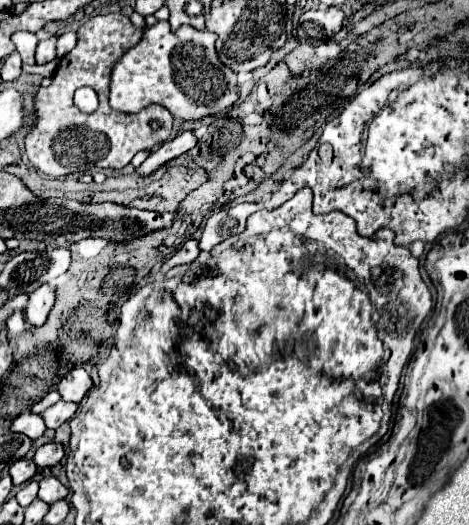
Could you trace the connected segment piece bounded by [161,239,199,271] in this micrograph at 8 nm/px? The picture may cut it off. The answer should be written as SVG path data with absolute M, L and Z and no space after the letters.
M189 239L183 243L183 247L163 263L163 271L169 271L171 267L177 267L177 265L183 265L183 263L191 263L195 257L199 255L199 247L197 247L197 241L195 239Z

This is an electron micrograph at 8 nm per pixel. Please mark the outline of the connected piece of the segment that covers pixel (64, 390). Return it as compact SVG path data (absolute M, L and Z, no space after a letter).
M75 367L71 369L57 385L57 391L61 395L63 401L73 401L73 403L79 403L85 393L91 389L91 377L89 373L83 369L83 367Z

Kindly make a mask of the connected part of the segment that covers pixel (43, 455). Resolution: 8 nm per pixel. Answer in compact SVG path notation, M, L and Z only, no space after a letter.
M47 443L35 451L35 465L37 467L53 467L63 459L63 445L61 443Z

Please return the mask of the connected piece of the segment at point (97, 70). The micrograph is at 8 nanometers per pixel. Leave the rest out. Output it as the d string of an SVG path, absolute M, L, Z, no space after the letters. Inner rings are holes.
M121 13L95 15L81 25L81 29L77 31L77 45L73 47L73 51L69 51L59 61L59 67L53 75L53 83L35 93L35 103L33 103L35 105L35 117L33 117L33 123L25 135L25 153L27 153L27 157L35 169L39 169L41 173L45 173L49 177L63 177L69 173L91 171L91 169L101 169L101 167L123 169L127 163L131 163L131 159L137 151L153 149L155 145L167 141L167 137L171 133L173 119L171 119L169 111L163 111L163 107L159 107L159 105L145 107L139 115L123 115L123 113L111 109L107 103L107 87L109 87L109 75L111 75L113 63L115 63L115 59L119 59L119 55L123 55L123 51L133 47L133 43L137 43L141 39L141 35L143 35L143 31L137 29L129 21L129 17L125 17ZM79 87L95 89L95 93L99 97L99 107L93 113L83 113L83 111L79 111L79 107L75 107L73 93ZM153 121L159 123L159 129L151 127Z

